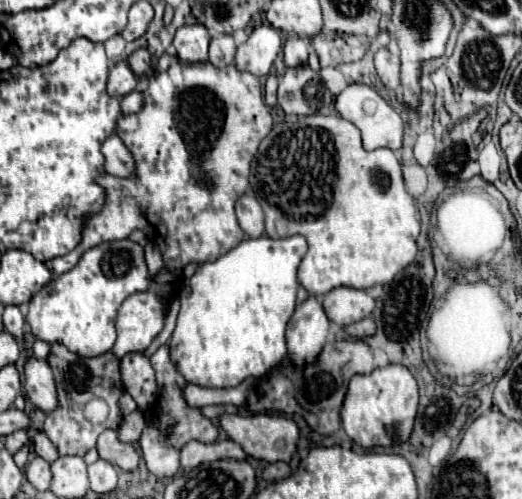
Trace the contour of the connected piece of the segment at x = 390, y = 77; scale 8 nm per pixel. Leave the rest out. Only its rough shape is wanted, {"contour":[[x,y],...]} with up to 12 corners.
{"contour":[[389,49],[375,53],[375,69],[389,91],[399,83],[401,59]]}

